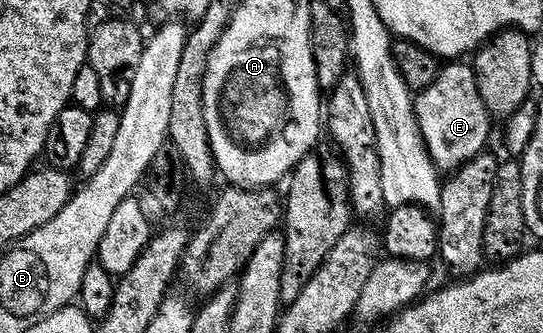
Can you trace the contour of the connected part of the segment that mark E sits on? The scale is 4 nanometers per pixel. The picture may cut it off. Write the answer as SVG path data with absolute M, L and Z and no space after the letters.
M446 61L441 64L436 81L428 89L414 95L414 116L426 143L426 151L439 172L449 173L487 146L492 116L476 89L474 68L466 61Z

